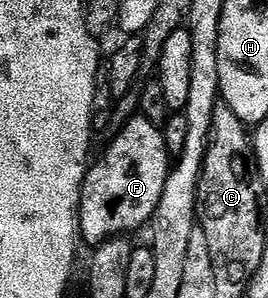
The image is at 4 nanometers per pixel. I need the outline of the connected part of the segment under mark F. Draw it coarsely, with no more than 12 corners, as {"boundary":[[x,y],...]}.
{"boundary":[[134,115],[81,189],[79,237],[96,247],[150,224],[171,150]]}

